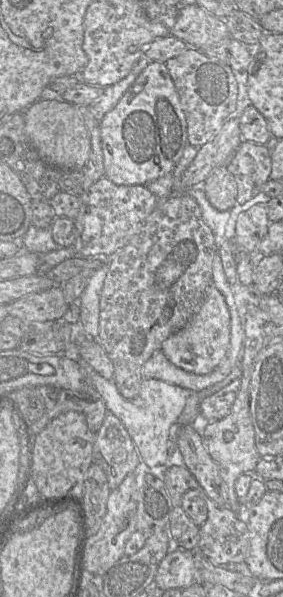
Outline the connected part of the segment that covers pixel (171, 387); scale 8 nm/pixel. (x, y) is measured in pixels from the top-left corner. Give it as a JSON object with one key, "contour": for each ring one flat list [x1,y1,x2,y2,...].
{"contour":[[77,358,88,384,102,397,108,413,93,446,93,462,106,473,109,487,115,490,127,475,142,466,164,481,164,470,169,464,170,446,177,446,178,418,192,391,158,379,143,379,138,396,127,400,119,393,113,380,99,375,83,360]]}

